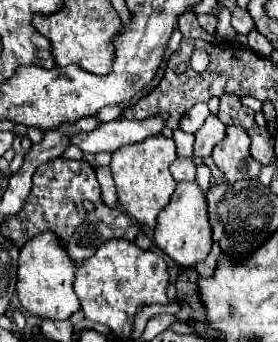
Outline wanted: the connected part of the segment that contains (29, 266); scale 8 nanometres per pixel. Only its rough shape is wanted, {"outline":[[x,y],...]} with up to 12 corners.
{"outline":[[54,232],[20,250],[22,310],[68,320],[80,310],[74,264]]}

